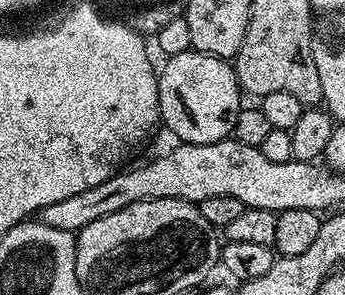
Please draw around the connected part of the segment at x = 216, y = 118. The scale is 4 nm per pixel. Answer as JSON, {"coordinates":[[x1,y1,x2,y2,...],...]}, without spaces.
{"coordinates":[[191,48,188,52,169,55,165,59,166,67,157,71,158,75,158,112,161,125,167,126,178,137,182,144,195,146,196,144,212,144,222,142,231,137,238,113,244,109,242,102,243,87,238,84,238,77,233,65,227,59,217,58,211,54,201,54]]}

